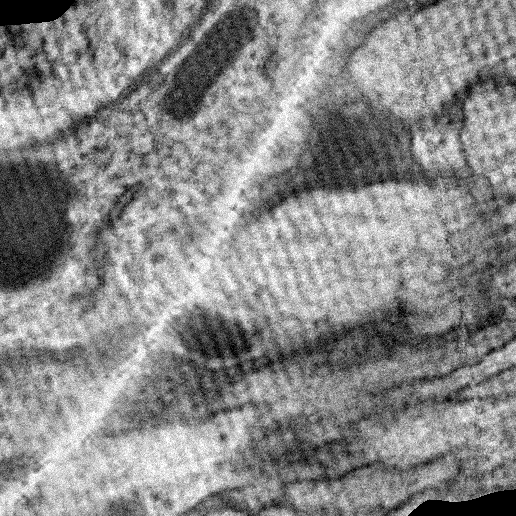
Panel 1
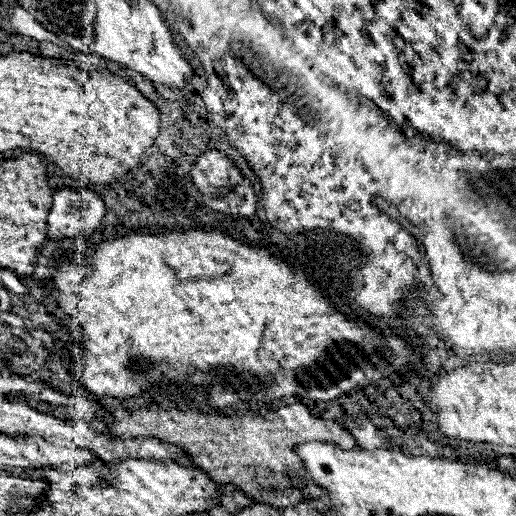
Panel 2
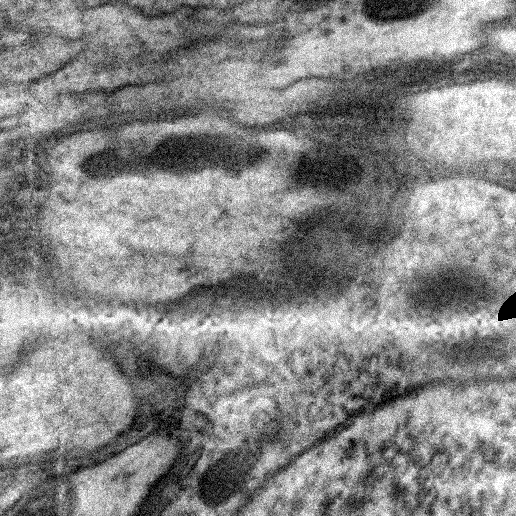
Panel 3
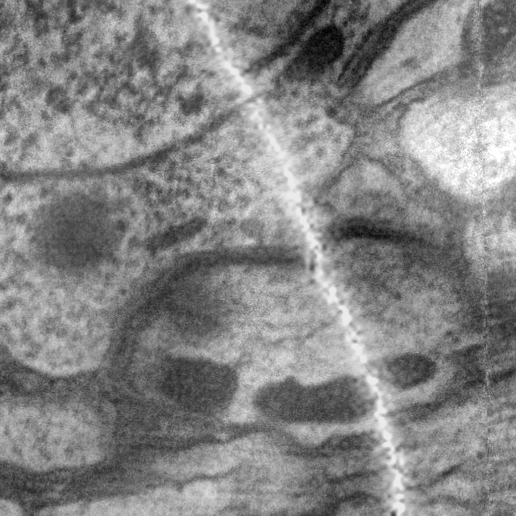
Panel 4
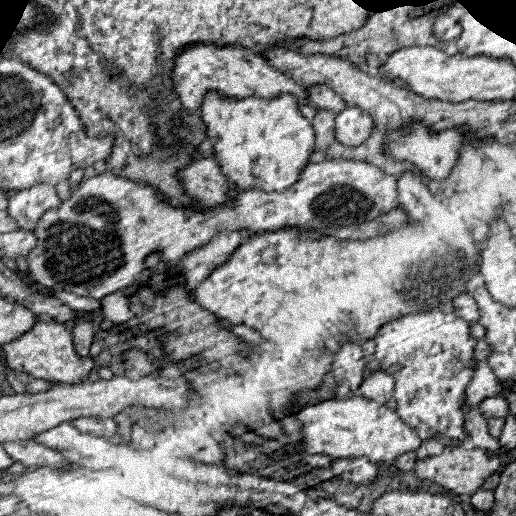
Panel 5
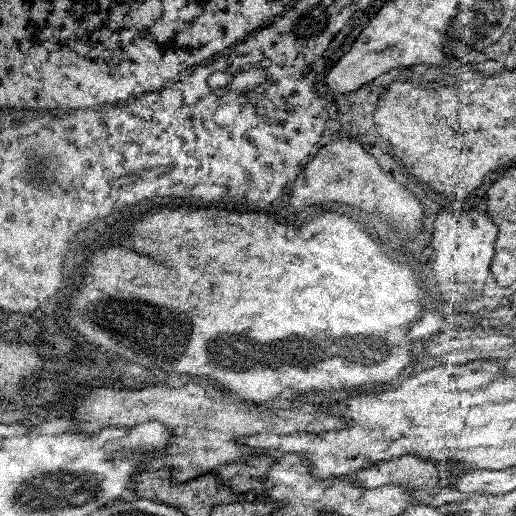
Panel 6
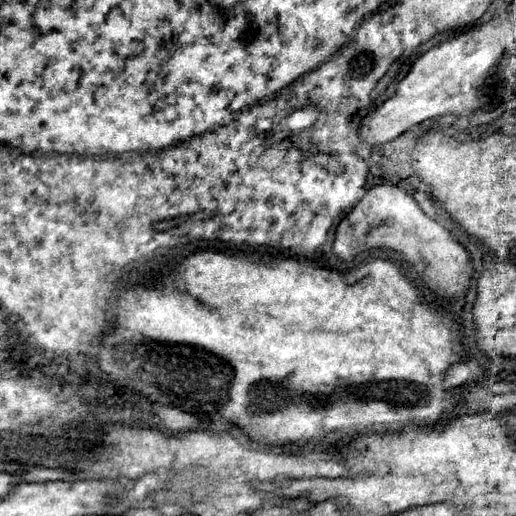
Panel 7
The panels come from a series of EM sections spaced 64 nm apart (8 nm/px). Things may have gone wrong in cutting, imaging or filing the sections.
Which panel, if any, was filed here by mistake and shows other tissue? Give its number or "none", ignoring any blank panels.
5

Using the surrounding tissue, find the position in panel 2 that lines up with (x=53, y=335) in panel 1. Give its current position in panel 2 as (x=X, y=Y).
(x=470, y=332)

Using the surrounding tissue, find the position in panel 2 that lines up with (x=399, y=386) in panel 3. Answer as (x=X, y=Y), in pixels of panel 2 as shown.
(x=438, y=153)

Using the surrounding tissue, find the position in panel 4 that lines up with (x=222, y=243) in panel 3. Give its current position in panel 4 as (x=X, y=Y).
(x=304, y=311)

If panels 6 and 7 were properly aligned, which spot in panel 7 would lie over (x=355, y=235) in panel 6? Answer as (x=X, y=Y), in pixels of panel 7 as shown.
(x=399, y=280)

